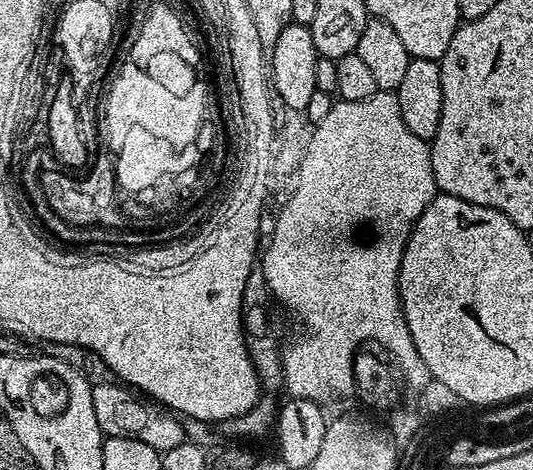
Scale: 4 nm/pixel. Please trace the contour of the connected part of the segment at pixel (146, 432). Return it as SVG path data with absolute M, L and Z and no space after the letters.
M103 381L93 384L90 392L92 393L92 410L96 412L96 421L100 425L103 436L111 439L128 437L136 441L144 441L144 445L152 445L152 449L160 453L187 442L187 433L177 414L171 413L167 408L153 401L147 401L129 386L118 381Z

